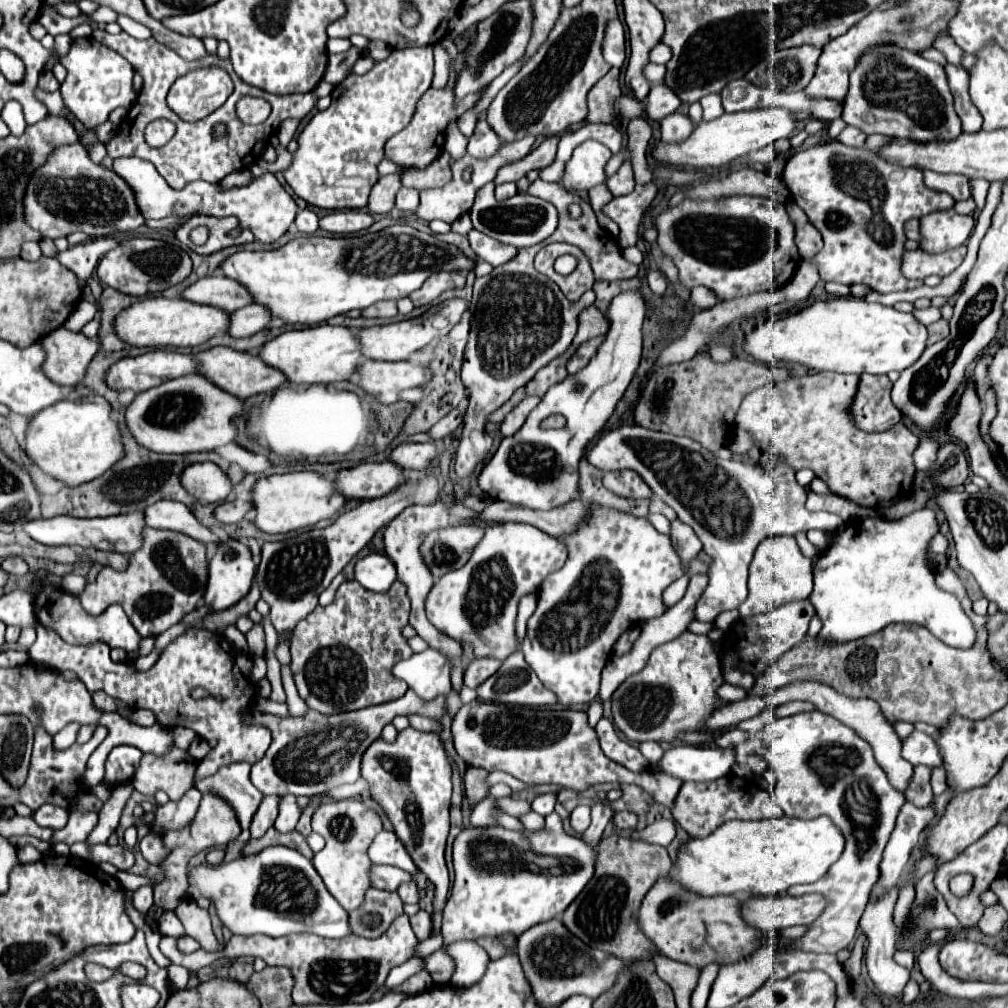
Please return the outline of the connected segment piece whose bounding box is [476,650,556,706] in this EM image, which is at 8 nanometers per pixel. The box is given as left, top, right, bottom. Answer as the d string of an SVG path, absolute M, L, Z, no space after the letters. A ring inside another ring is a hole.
M520 650L510 654L502 666L478 686L478 700L500 704L524 704L524 706L552 706L556 696L548 692L532 668L526 664Z

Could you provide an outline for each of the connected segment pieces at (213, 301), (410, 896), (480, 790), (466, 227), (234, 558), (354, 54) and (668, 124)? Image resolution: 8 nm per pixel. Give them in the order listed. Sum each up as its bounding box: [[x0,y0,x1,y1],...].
[[182,274,252,312],[396,882,420,904],[464,766,488,804],[451,213,472,236],[204,540,256,610],[324,48,358,84],[660,112,694,142]]

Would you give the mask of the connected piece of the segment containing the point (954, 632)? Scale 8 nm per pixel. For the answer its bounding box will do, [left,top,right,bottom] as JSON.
[810,508,974,648]

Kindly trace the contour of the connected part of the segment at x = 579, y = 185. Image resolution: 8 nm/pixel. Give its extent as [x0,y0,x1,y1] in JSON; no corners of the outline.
[560,140,610,192]

